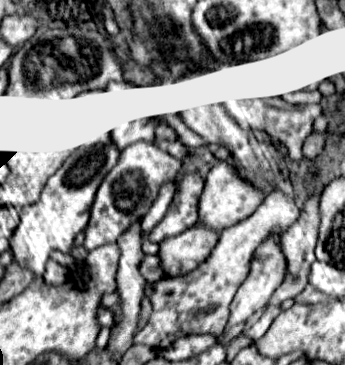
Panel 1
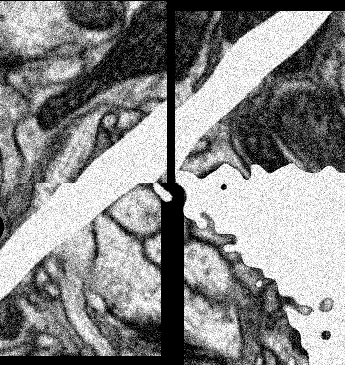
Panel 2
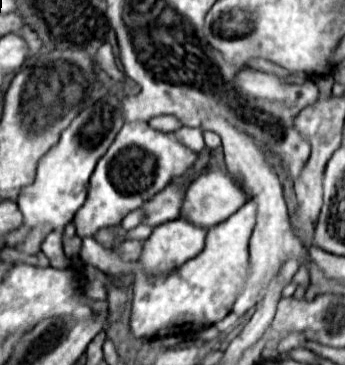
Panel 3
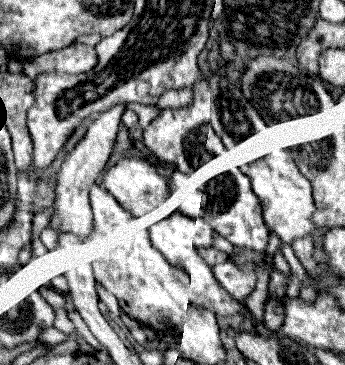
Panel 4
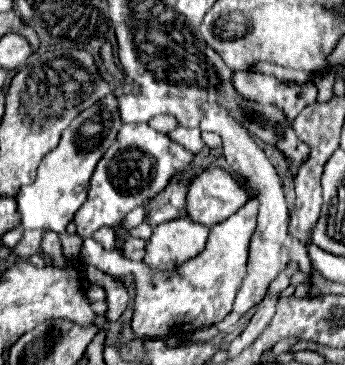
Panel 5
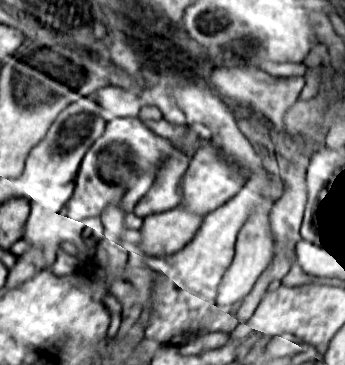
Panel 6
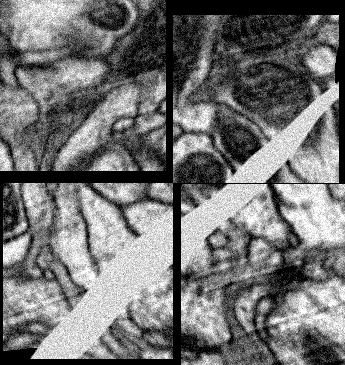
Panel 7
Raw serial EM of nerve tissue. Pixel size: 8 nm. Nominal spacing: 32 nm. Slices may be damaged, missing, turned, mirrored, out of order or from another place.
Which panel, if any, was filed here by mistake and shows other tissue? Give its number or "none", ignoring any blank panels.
none

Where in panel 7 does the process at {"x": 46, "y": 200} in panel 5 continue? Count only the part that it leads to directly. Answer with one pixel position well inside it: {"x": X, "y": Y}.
{"x": 303, "y": 198}

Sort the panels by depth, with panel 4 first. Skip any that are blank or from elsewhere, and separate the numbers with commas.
4, 2, 3, 5, 7, 6, 1

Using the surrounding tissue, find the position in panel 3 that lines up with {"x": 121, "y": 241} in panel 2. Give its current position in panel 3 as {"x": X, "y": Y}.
{"x": 225, "y": 234}

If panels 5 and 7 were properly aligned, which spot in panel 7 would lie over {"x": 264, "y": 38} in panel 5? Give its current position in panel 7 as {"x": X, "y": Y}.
{"x": 69, "y": 21}

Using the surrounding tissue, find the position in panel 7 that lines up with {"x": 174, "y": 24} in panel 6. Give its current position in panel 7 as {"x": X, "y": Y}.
{"x": 148, "y": 18}

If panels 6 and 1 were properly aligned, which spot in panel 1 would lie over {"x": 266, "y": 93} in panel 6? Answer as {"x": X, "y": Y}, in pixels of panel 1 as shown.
{"x": 281, "y": 119}

